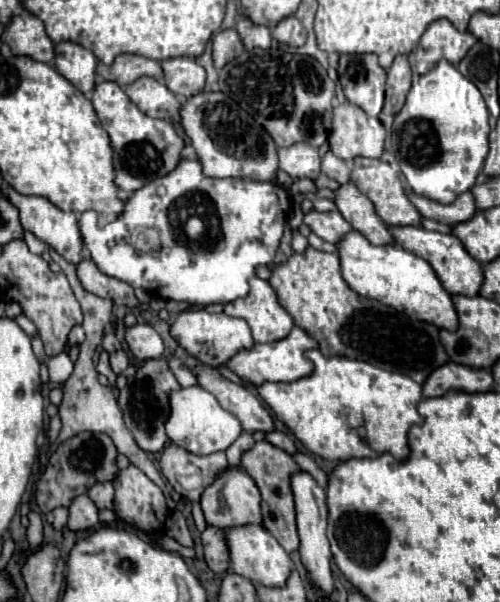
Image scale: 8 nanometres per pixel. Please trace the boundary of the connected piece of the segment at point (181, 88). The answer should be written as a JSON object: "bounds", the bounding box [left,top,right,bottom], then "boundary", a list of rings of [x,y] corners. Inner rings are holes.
{"bounds":[162,58,204,100],"boundary":[[[170,58],[162,62],[166,86],[182,100],[200,94],[204,88],[204,68],[192,58]]]}

